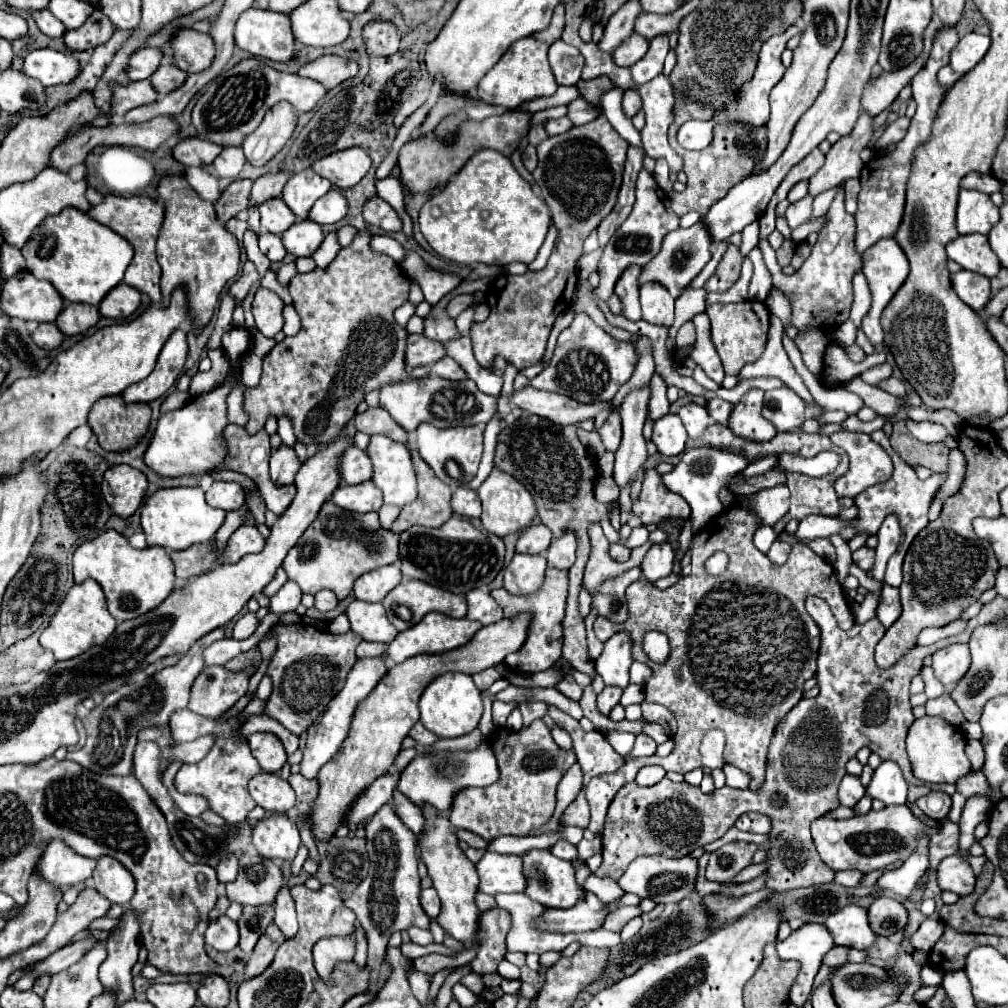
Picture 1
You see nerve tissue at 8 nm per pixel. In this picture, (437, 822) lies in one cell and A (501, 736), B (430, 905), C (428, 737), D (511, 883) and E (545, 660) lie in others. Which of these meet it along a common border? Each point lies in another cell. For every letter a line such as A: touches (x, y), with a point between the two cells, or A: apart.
A: touches (448, 819)
B: touches (439, 899)
C: apart
D: touches (477, 876)
E: apart

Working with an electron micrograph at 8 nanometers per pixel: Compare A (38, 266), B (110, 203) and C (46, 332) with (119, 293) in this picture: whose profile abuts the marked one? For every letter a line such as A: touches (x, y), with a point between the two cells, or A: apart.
A: touches (108, 292)
B: touches (132, 286)
C: apart

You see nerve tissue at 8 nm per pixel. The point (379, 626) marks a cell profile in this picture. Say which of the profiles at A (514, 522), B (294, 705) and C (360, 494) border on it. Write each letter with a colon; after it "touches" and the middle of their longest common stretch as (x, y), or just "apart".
A: apart
B: touches (356, 633)
C: apart

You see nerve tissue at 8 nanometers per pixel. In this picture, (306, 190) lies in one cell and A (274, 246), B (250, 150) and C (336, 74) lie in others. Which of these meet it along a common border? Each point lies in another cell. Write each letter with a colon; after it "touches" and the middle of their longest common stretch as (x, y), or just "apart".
A: apart
B: apart
C: apart

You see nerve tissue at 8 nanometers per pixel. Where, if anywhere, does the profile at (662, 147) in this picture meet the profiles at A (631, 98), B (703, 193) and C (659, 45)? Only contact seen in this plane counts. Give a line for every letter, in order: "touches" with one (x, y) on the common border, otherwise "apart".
A: touches (640, 96)
B: touches (667, 136)
C: touches (648, 80)

